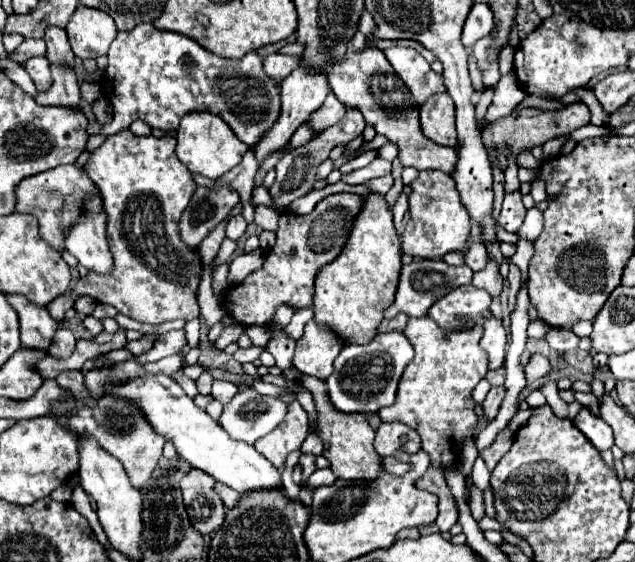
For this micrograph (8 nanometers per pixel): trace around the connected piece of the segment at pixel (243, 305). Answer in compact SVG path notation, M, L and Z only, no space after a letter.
M333 194L323 198L313 212L305 216L283 212L279 218L275 246L265 252L265 264L251 272L241 284L227 290L227 314L233 316L241 326L267 326L281 304L289 304L293 308L311 308L315 274L321 266L333 262L343 250L361 204L363 196Z

